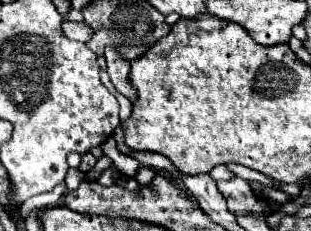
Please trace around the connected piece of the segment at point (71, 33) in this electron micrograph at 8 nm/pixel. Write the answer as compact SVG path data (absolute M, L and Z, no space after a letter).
M65 21L63 33L65 33L65 37L69 37L73 41L81 41L81 43L87 43L93 37L93 29L89 25L75 23L75 21Z

